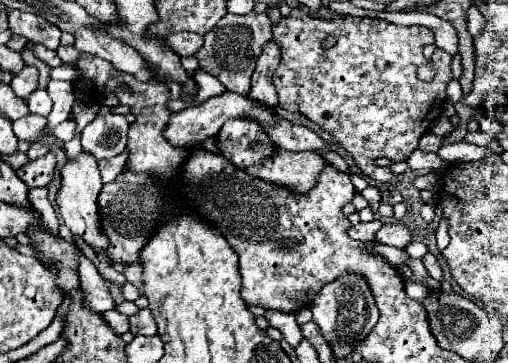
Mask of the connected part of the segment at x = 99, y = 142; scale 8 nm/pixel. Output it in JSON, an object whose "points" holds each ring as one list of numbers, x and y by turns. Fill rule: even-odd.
{"points":[[107,113,103,117,95,117,95,121,83,129,81,145,95,159,111,159,125,149,127,129,129,123,125,115]]}

